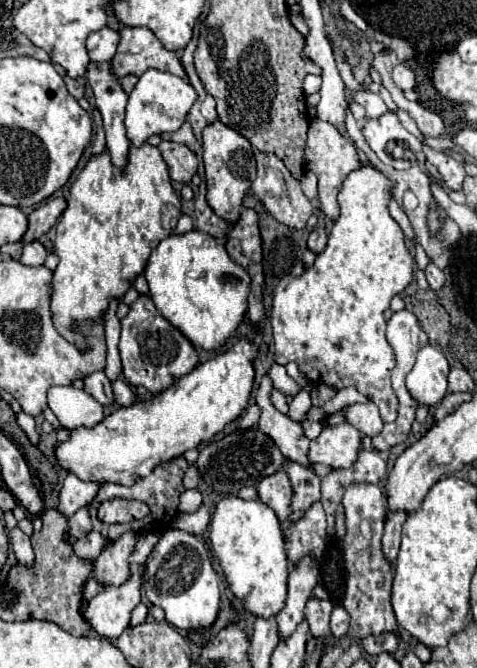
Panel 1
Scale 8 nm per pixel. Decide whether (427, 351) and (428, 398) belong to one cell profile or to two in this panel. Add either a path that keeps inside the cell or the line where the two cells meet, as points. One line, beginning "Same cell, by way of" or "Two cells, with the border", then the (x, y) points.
Same cell, by way of (426, 375)

